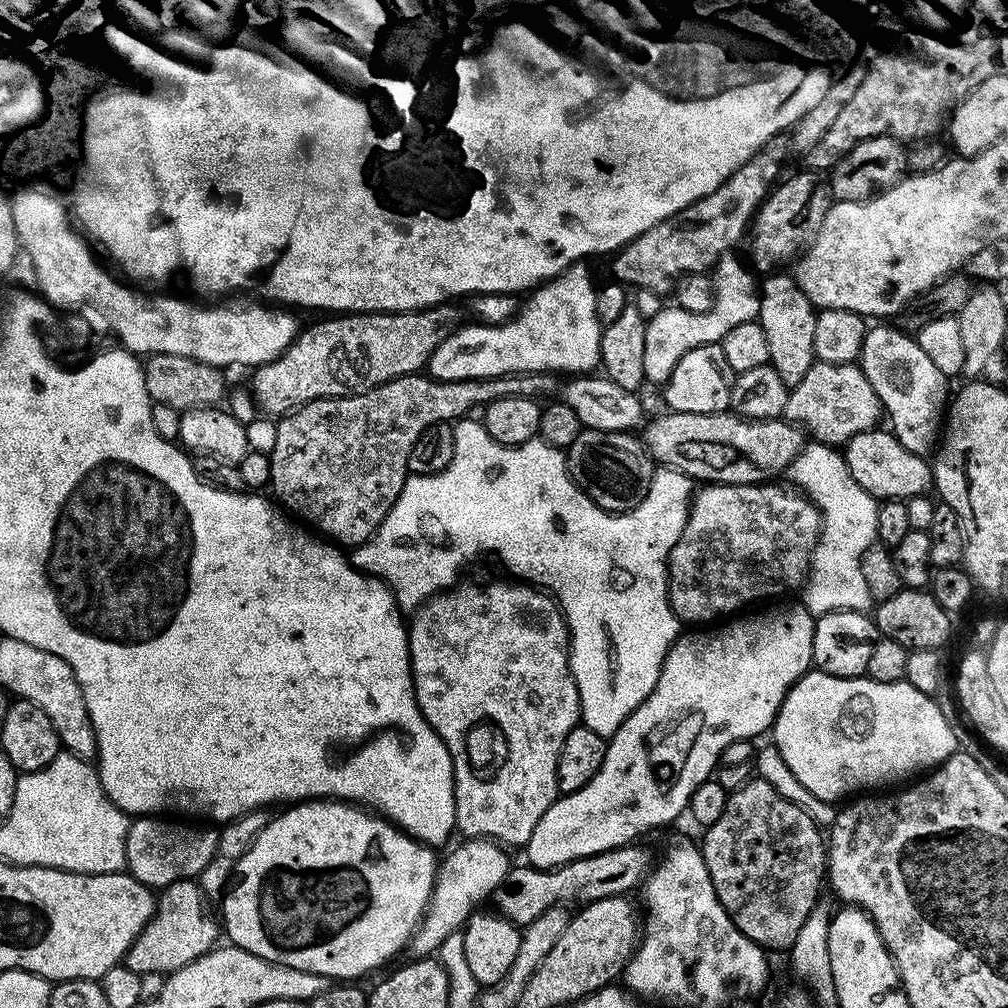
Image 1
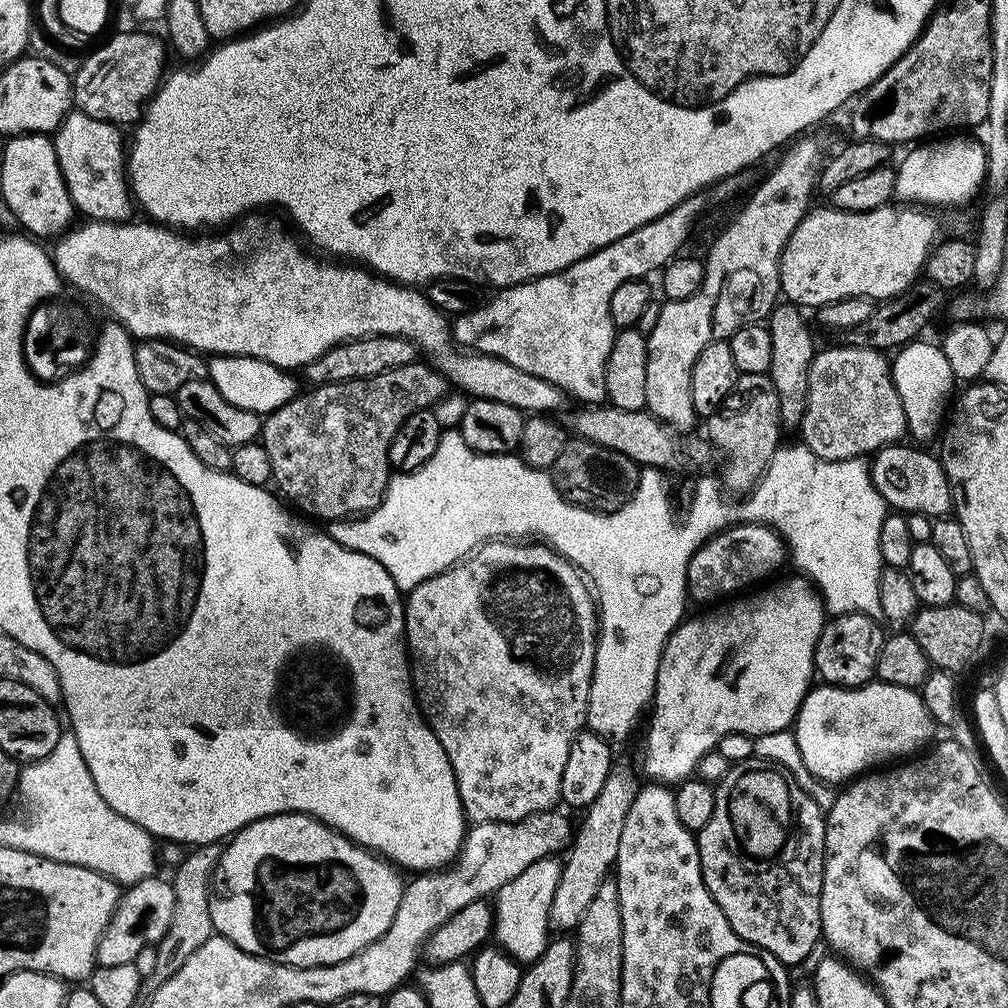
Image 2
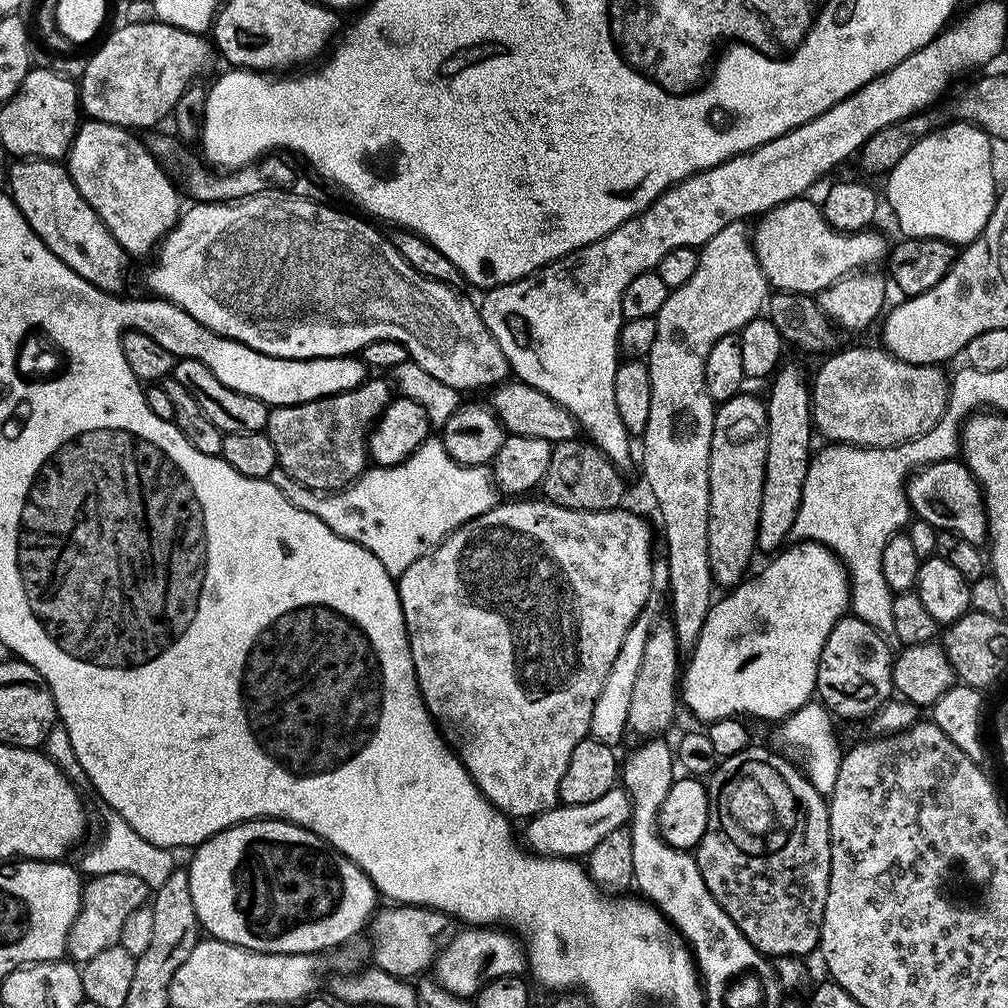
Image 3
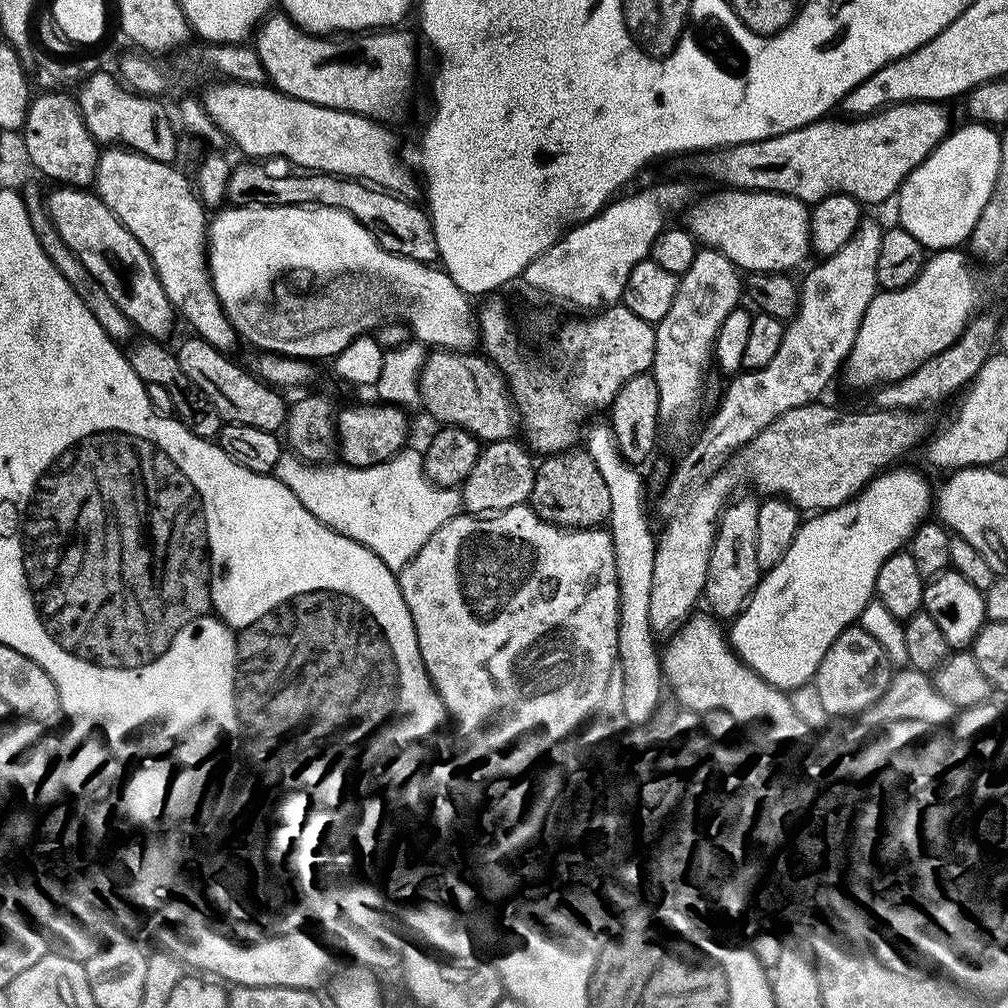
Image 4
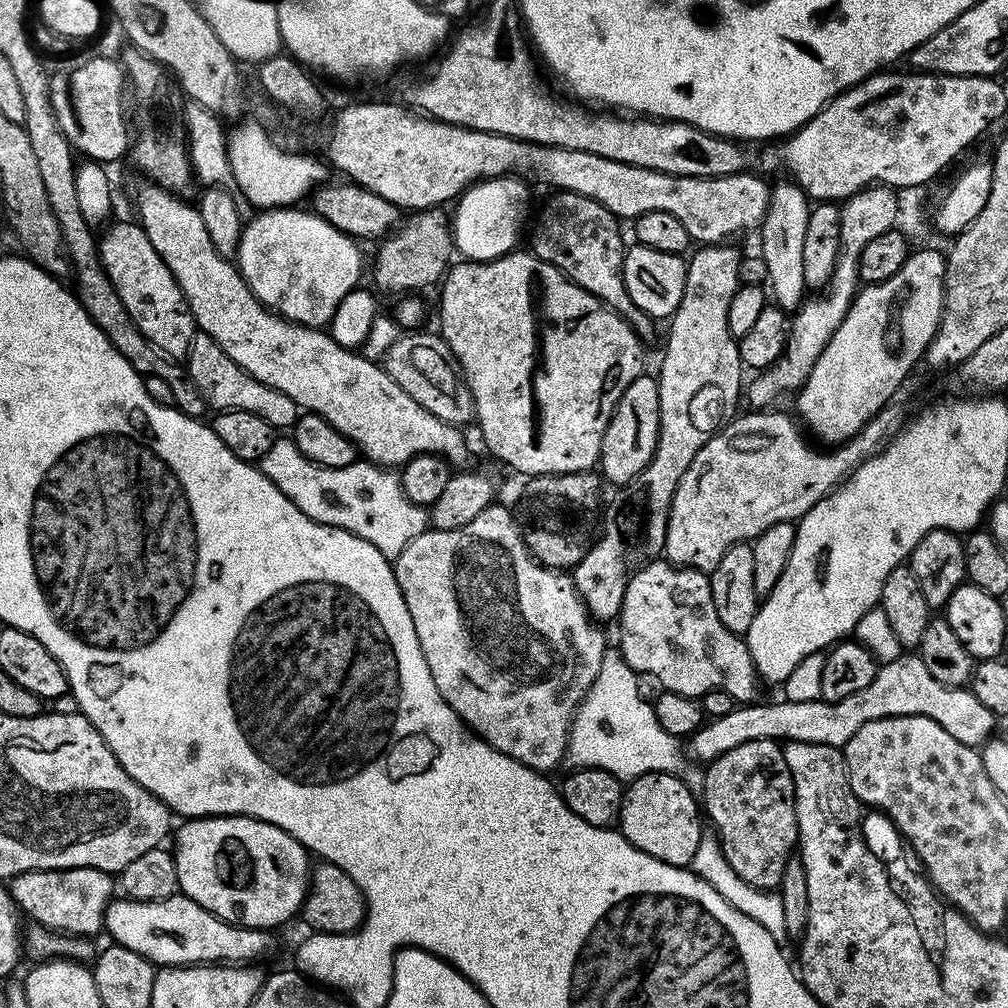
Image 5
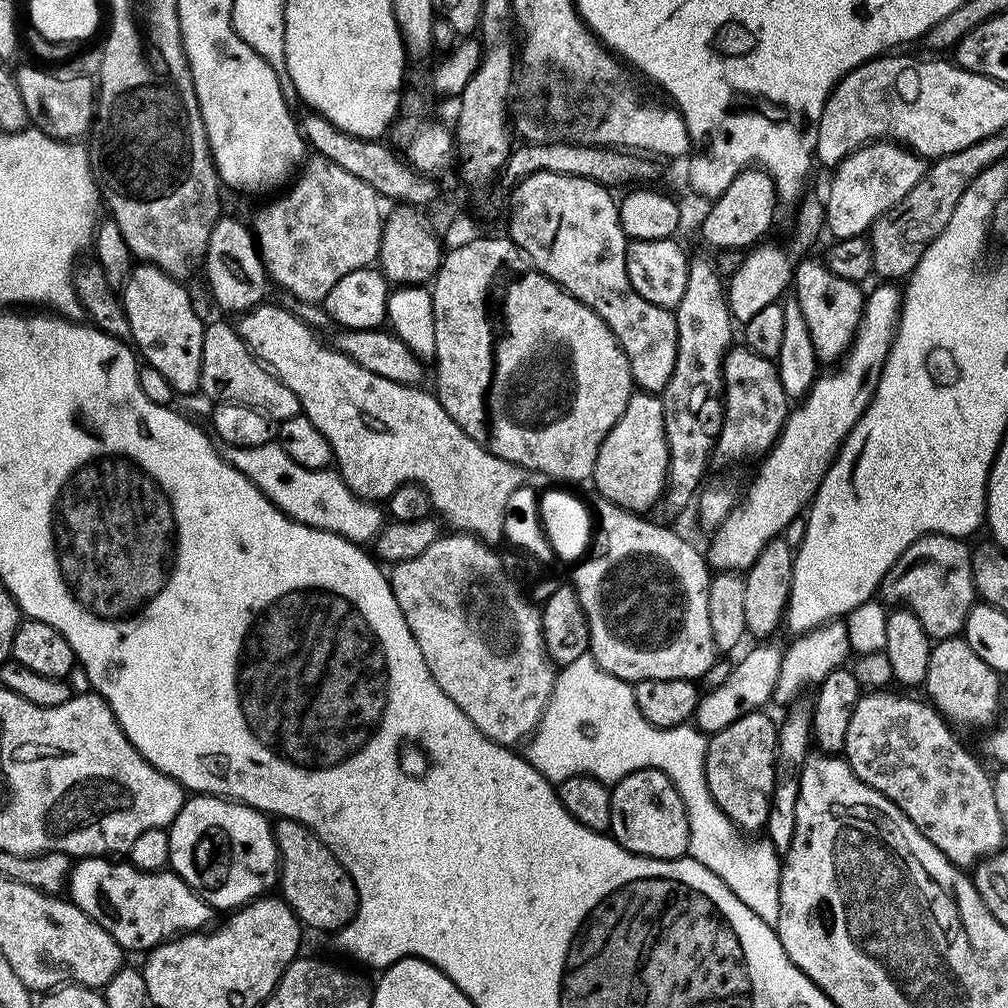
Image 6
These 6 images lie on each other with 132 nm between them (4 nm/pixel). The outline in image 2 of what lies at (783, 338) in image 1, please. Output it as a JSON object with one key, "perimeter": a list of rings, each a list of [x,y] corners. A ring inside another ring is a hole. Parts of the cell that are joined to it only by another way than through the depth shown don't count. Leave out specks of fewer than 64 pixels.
{"perimeter":[[[780,302],[772,309],[772,315],[767,321],[774,349],[767,374],[774,382],[774,390],[778,390],[780,423],[785,429],[792,428],[792,430],[799,429],[806,414],[806,398],[810,390],[810,366],[818,351],[818,344],[812,341],[808,320],[803,315],[807,316],[797,305]]]}

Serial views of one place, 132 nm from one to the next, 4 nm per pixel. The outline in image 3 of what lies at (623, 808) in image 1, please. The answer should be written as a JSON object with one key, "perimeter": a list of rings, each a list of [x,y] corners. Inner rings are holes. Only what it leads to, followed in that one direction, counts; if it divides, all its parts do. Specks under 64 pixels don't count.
{"perimeter":[[[796,542],[785,547],[779,554],[773,555],[772,560],[760,573],[749,575],[740,581],[735,588],[725,591],[724,597],[713,603],[712,609],[706,614],[706,622],[702,625],[702,634],[698,634],[698,642],[687,657],[682,668],[682,704],[689,708],[703,722],[721,720],[727,716],[748,718],[757,716],[760,720],[783,721],[785,717],[798,710],[803,704],[813,699],[816,691],[816,675],[818,662],[822,654],[822,646],[826,646],[826,638],[830,638],[830,630],[845,616],[850,608],[850,577],[847,568],[840,563],[839,556],[824,544],[815,542]],[[468,926],[457,931],[455,939],[437,957],[434,980],[456,996],[475,998],[492,980],[503,976],[519,976],[525,968],[525,945],[511,931],[496,926]]]}

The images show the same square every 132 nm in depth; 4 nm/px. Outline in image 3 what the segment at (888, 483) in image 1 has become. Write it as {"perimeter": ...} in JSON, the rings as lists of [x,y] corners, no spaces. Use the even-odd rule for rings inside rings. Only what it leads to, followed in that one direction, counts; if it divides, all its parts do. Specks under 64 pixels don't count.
{"perimeter":[[[959,459],[923,465],[911,473],[906,491],[909,509],[940,532],[952,532],[971,544],[983,545],[989,539],[984,493],[981,492],[978,481],[972,477],[972,471]]]}

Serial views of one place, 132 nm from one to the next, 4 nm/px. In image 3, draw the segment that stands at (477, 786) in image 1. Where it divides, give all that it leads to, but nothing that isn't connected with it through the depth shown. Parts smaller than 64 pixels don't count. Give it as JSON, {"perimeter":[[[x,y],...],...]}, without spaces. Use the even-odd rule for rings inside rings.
{"perimeter":[[[516,498],[512,504],[497,503],[495,508],[491,508],[486,514],[476,516],[470,522],[466,522],[460,528],[455,528],[445,540],[440,541],[422,558],[418,558],[402,575],[398,578],[396,589],[400,595],[400,605],[402,606],[402,614],[404,615],[404,625],[408,631],[408,645],[410,646],[410,654],[414,662],[414,670],[418,678],[418,686],[420,687],[420,696],[424,699],[424,705],[428,708],[428,713],[436,722],[436,727],[440,729],[441,736],[448,741],[453,752],[460,757],[460,761],[466,766],[466,770],[472,775],[472,781],[482,790],[482,794],[486,799],[494,805],[499,812],[504,813],[509,818],[517,818],[516,816],[524,816],[523,818],[531,818],[537,816],[540,812],[544,812],[547,808],[557,807],[560,799],[560,783],[562,782],[562,774],[566,774],[566,765],[570,763],[570,754],[574,750],[574,746],[578,746],[578,742],[589,739],[590,736],[590,718],[594,714],[594,702],[600,700],[602,694],[602,686],[606,686],[606,678],[610,674],[610,666],[614,666],[614,658],[618,658],[618,650],[622,650],[622,642],[626,638],[626,634],[630,630],[637,618],[645,611],[644,606],[648,602],[648,598],[654,589],[654,563],[652,564],[652,528],[639,516],[636,512],[627,512],[627,507],[621,506],[613,508],[610,512],[584,512],[580,508],[563,508],[557,504],[553,504],[551,500],[544,498],[540,500],[528,500],[532,498]]]}

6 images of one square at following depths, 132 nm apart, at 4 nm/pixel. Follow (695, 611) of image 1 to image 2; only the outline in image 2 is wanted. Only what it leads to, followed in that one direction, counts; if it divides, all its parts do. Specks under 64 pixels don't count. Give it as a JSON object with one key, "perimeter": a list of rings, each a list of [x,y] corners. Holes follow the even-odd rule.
{"perimeter":[[[733,523],[710,535],[690,558],[687,570],[689,597],[693,601],[716,600],[712,602],[735,597],[764,582],[759,580],[772,575],[775,577],[784,560],[786,564],[786,545],[775,528],[769,528],[766,524]]]}

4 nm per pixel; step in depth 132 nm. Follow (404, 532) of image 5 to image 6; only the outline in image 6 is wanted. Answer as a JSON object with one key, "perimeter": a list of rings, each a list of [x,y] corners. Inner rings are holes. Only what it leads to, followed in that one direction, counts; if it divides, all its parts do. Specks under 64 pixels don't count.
{"perimeter":[[[278,442],[231,449],[230,463],[239,472],[246,474],[246,478],[250,478],[250,482],[254,482],[254,486],[258,486],[262,494],[266,494],[268,501],[279,512],[285,512],[299,524],[332,532],[361,546],[367,545],[367,540],[368,543],[375,541],[385,527],[386,516],[381,505],[353,494],[350,486],[346,486],[346,482],[340,477],[339,471],[306,470],[306,466],[298,466],[298,462],[294,462],[294,458],[290,458],[290,454],[286,454],[286,450],[282,450]]]}

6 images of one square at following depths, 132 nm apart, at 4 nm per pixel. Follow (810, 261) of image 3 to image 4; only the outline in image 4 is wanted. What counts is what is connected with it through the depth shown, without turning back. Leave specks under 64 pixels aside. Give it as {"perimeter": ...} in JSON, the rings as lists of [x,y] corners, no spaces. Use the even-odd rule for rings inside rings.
{"perimeter":[[[716,190],[713,196],[704,196],[687,209],[686,227],[705,248],[715,248],[741,273],[787,272],[791,273],[807,256],[810,256],[810,226],[808,225],[809,205],[798,198],[781,192],[749,192],[747,190]]]}

